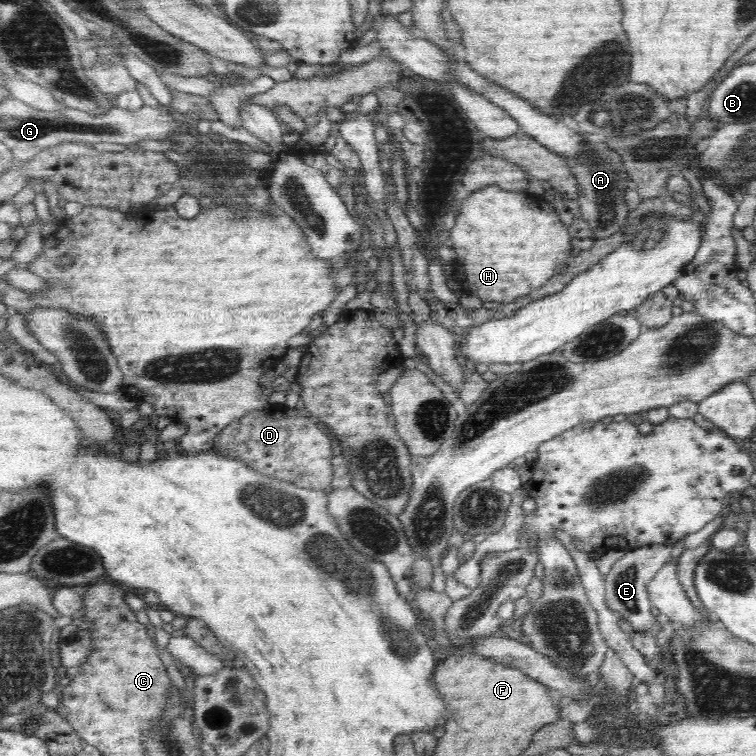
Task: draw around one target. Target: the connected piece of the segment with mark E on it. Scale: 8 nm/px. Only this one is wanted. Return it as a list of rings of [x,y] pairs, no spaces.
[[[651,543],[648,546],[641,546],[636,550],[628,551],[622,558],[617,560],[610,572],[604,576],[605,580],[605,602],[607,607],[616,614],[621,614],[634,626],[636,632],[650,633],[656,638],[661,631],[662,625],[654,614],[651,614],[653,605],[649,600],[647,592],[648,584],[656,577],[668,561],[671,560],[672,545],[661,545]]]

